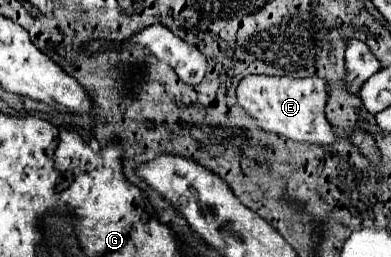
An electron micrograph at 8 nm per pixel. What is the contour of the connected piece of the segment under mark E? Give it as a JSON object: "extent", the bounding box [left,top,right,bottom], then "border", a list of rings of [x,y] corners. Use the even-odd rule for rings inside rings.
{"extent":[237,75,334,145],"border":[[[248,75],[237,87],[237,102],[258,121],[266,131],[286,135],[292,141],[308,141],[328,145],[334,141],[334,131],[326,121],[324,107],[328,101],[328,83],[322,77],[268,77]]]}

